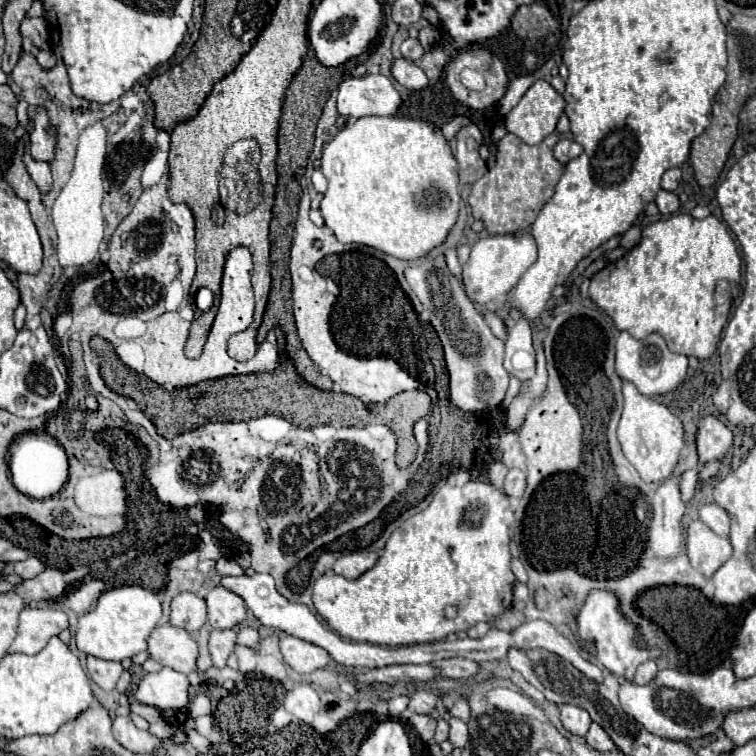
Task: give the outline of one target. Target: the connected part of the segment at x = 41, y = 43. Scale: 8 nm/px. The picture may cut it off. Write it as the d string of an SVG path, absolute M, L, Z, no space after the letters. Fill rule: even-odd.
M26 17L22 21L20 31L24 37L30 37L36 47L40 49L50 47L50 33L48 33L48 23L44 21L44 17Z

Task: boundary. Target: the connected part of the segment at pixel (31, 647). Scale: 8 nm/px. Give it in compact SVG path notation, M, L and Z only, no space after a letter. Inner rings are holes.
M26 607L20 617L18 635L10 645L8 653L36 655L50 637L58 635L68 627L68 617L60 609L52 607Z

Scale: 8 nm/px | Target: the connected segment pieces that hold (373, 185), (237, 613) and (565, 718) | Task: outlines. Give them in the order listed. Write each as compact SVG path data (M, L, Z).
M368 115L368 117L360 117L356 119L352 125L346 125L324 149L322 153L322 165L320 165L320 171L324 173L324 177L328 179L328 191L324 193L324 199L320 203L320 211L324 215L324 221L326 221L326 227L330 227L336 235L336 239L340 243L362 243L362 245L368 245L368 247L374 247L382 253L388 253L392 257L398 257L398 259L418 259L422 255L426 255L430 249L434 249L436 245L440 245L450 227L456 223L456 215L458 215L458 201L460 201L460 195L458 195L458 173L456 173L456 159L442 135L442 131L426 121L418 121L418 119L406 119L406 117L374 117L374 115Z
M214 587L206 595L206 605L208 605L208 625L212 629L232 629L246 617L244 601L224 587Z
M562 705L560 707L560 719L562 719L564 729L572 735L578 735L578 737L584 737L590 723L592 723L590 715L576 705Z

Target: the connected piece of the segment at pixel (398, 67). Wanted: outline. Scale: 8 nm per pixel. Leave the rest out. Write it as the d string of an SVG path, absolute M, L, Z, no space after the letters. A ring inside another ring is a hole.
M394 59L392 61L392 75L406 89L424 89L428 83L424 71L408 59Z

